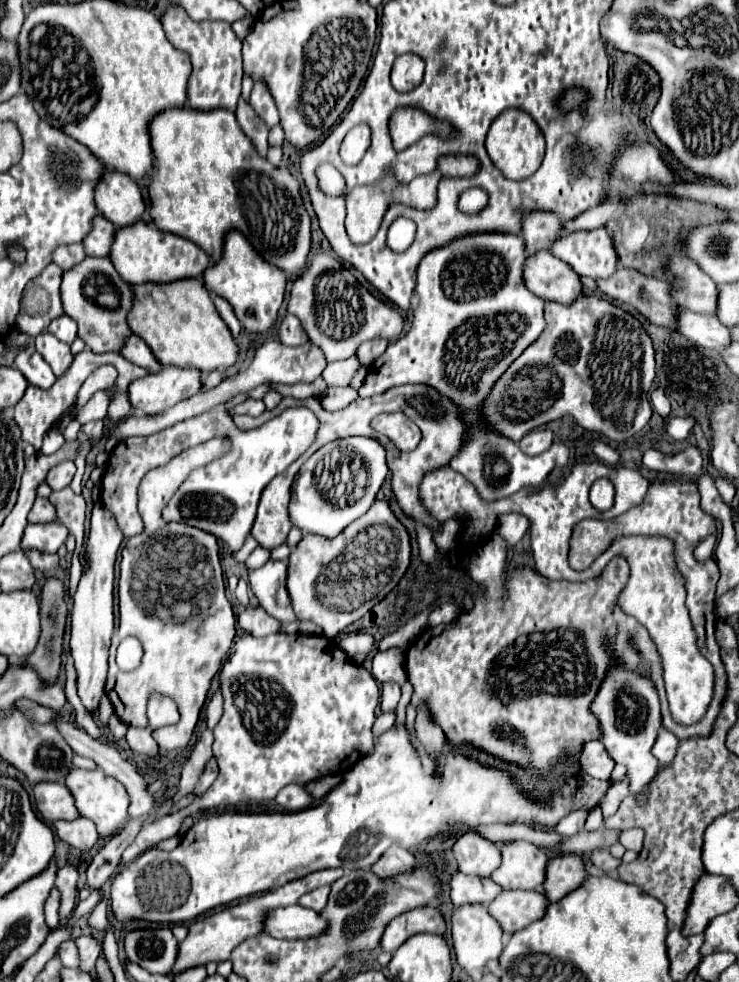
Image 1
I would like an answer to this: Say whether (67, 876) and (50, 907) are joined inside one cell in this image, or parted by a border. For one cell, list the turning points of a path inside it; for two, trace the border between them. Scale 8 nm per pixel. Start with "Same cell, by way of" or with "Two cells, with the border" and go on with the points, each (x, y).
Two cells, with the border (55, 886), (56, 889), (58, 889), (58, 891), (61, 893), (60, 908), (58, 911), (58, 915), (62, 923)

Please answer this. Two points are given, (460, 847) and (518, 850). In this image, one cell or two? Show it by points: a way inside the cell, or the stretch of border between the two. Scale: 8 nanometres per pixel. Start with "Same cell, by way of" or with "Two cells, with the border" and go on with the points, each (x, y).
Two cells, with the border (490, 878), (490, 875), (501, 865), (502, 856), (499, 848)

